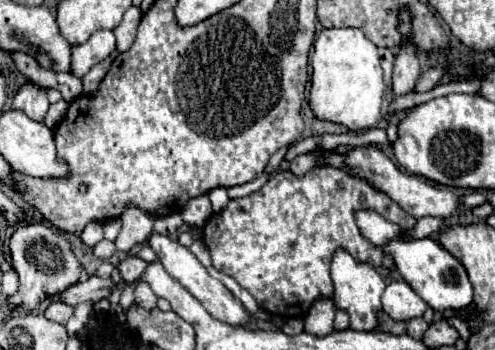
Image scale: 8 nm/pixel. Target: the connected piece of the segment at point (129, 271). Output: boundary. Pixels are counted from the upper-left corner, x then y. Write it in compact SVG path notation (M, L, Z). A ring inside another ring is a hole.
M127 256L127 258L123 258L119 264L117 264L117 270L119 270L119 274L121 274L121 278L123 278L123 282L135 282L139 276L141 276L141 272L145 270L145 260L141 260L141 258L137 258L137 256Z

